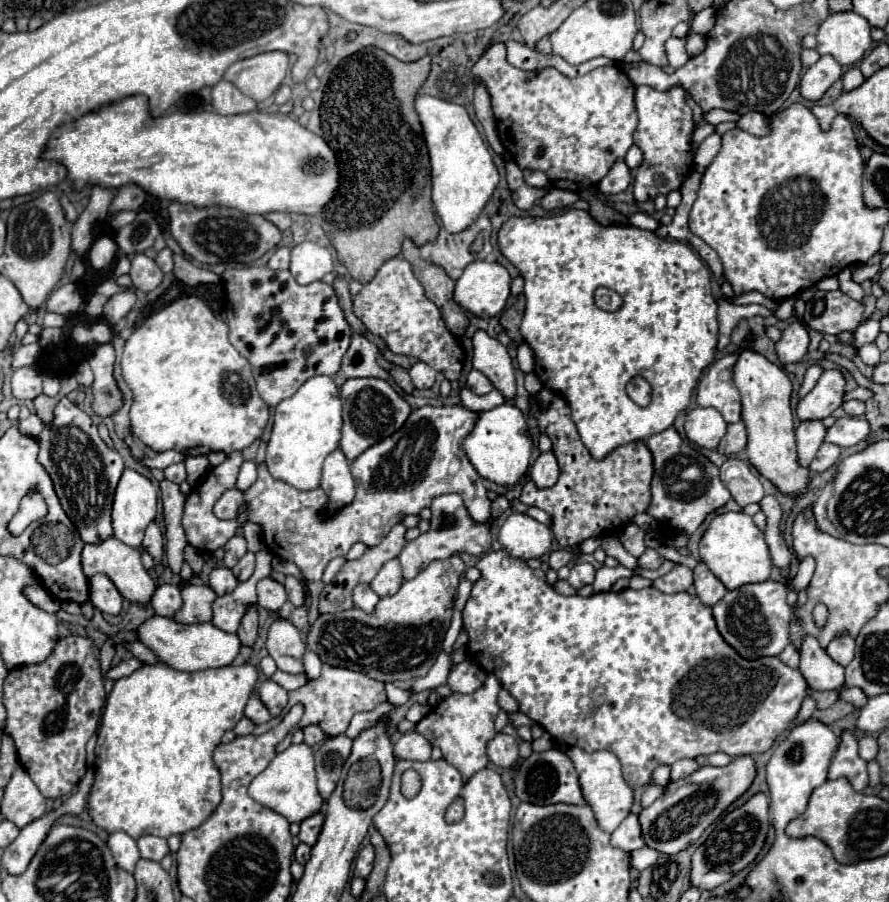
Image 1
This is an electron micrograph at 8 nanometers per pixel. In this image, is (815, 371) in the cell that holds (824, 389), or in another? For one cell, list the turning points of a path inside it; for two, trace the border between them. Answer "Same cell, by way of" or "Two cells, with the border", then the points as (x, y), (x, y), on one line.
Two cells, with the border (799, 399), (804, 398), (811, 392), (824, 371)

